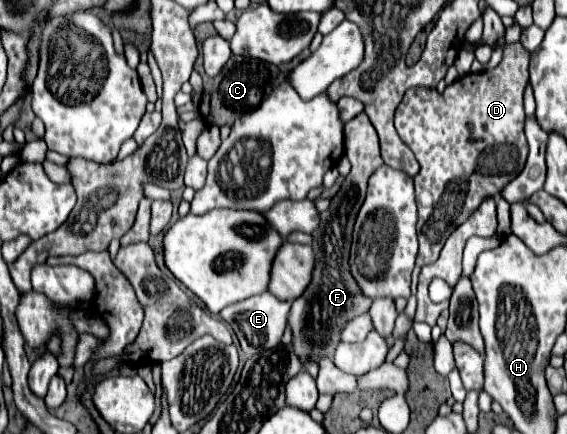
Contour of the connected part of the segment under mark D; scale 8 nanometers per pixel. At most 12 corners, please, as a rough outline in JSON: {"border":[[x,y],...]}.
{"border":[[530,52],[394,114],[416,154],[418,266],[522,172]]}

